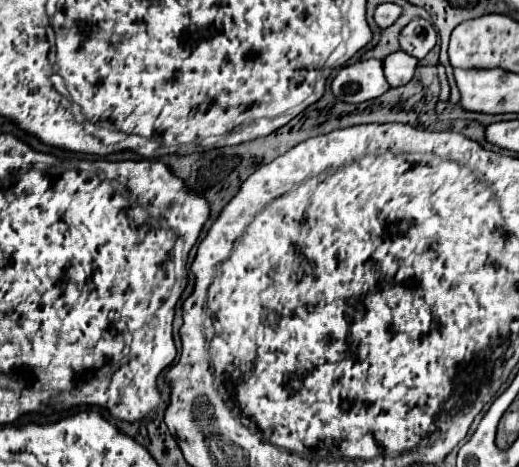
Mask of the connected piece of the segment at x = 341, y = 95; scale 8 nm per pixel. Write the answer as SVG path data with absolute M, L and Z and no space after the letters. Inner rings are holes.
M374 58L360 60L352 66L340 68L330 86L336 98L348 104L376 100L390 90L390 84L386 82L382 70L382 60Z

